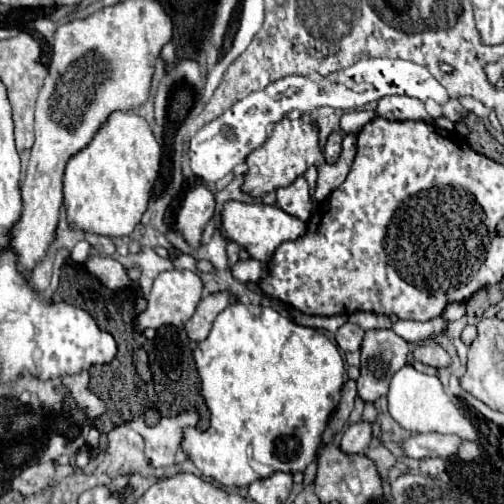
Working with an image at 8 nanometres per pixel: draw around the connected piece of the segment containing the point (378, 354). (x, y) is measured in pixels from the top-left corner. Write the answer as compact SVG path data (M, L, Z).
M391 329L367 331L361 345L361 377L357 397L373 403L387 393L389 377L407 365L407 343Z

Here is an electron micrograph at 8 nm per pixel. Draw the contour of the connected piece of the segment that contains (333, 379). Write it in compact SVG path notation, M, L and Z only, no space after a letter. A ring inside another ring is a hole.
M235 303L235 305L229 305L223 313L217 315L209 337L197 345L197 349L193 351L193 355L195 355L195 365L197 365L197 373L199 373L199 379L201 379L201 397L205 399L205 405L207 405L207 409L211 413L209 427L205 431L199 431L195 427L183 427L181 449L187 453L187 457L193 461L193 465L205 477L211 477L213 481L217 481L223 487L247 487L247 485L251 485L255 481L255 477L267 477L267 475L277 473L277 471L283 471L283 473L305 471L305 467L315 457L315 451L317 451L317 445L319 445L321 435L325 431L325 425L329 421L329 415L335 411L335 407L339 403L339 397L341 397L345 365L343 365L343 357L341 357L339 349L323 333L319 333L317 329L301 327L301 325L293 323L289 317L279 315L271 307Z

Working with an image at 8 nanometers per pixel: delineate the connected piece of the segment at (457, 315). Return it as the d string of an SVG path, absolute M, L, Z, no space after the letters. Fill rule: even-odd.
M447 303L441 317L448 322L453 322L461 319L463 315L465 315L465 305L463 303Z

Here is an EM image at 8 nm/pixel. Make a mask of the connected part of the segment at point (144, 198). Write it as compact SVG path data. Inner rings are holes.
M115 111L99 129L97 137L67 163L63 179L67 223L73 229L109 239L131 235L147 209L159 163L161 147L155 141L149 123L139 115Z

